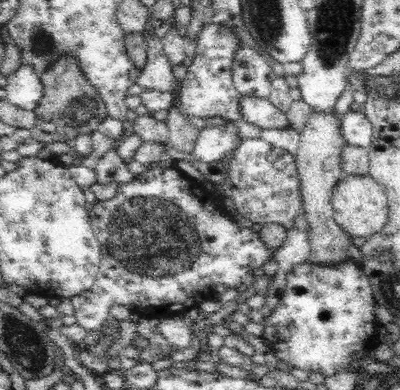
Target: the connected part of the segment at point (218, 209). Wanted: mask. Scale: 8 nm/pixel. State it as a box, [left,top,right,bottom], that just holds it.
[71,162,272,348]

